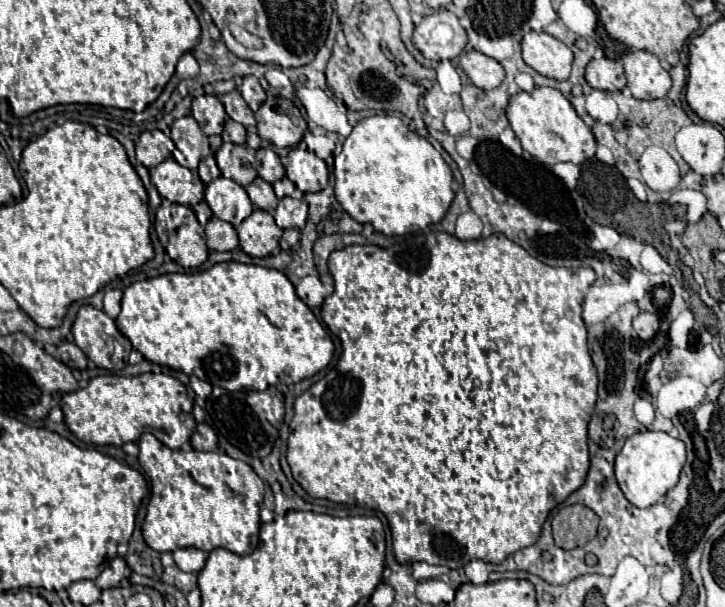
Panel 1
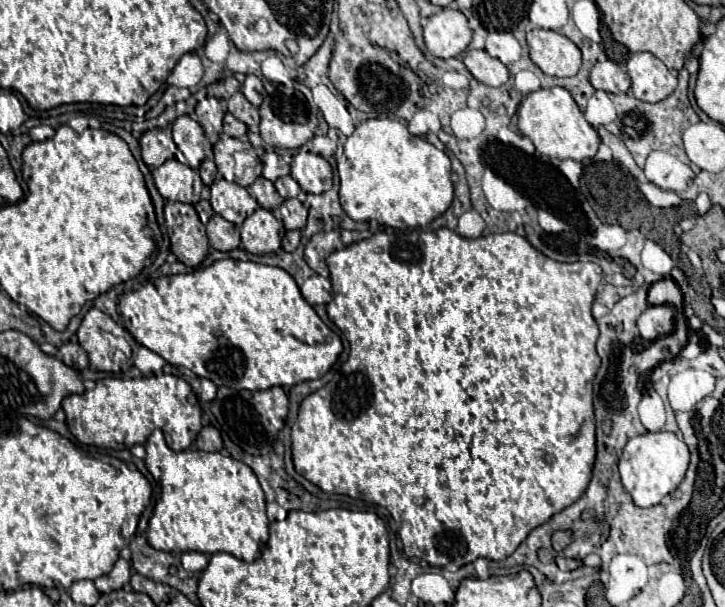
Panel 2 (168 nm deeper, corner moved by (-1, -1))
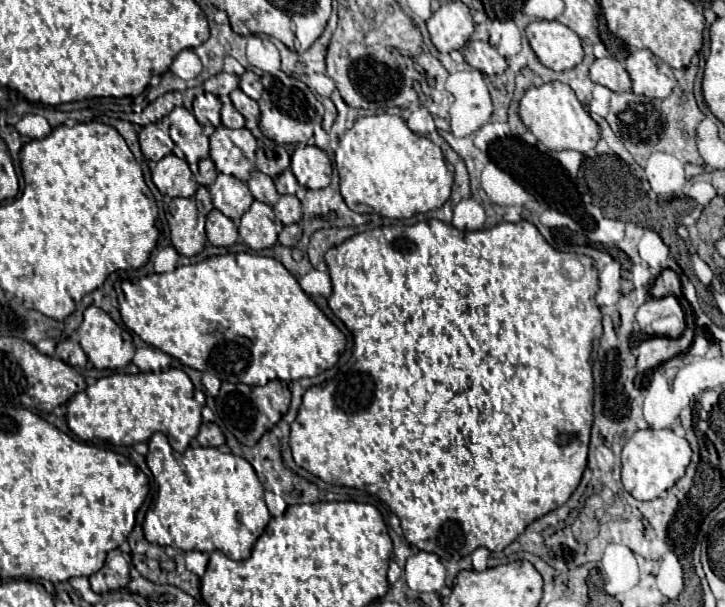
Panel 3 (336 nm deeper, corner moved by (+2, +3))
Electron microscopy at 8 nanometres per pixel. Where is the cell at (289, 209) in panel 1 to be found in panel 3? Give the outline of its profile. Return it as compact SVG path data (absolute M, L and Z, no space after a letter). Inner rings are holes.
M281 196L279 202L273 206L275 216L283 222L283 224L295 224L301 220L301 202L297 196Z

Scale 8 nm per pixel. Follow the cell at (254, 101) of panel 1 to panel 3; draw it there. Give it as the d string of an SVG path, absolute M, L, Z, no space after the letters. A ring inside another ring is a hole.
M247 70L247 72L241 76L239 88L241 88L249 98L253 98L253 100L259 100L259 96L261 96L261 92L263 92L261 78L259 78L255 72L251 72L251 70Z

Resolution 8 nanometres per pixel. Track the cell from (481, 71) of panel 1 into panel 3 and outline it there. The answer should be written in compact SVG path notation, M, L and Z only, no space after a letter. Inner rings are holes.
M467 42L463 48L463 56L469 66L487 76L497 76L507 70L505 58L489 42Z

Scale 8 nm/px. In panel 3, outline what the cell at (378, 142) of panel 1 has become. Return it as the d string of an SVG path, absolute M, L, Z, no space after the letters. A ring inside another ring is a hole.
M373 114L359 118L353 124L353 128L339 138L335 165L339 174L341 196L347 202L347 206L359 214L381 214L385 218L411 218L413 214L441 208L451 196L453 172L447 168L441 150L429 138L411 132L401 116Z

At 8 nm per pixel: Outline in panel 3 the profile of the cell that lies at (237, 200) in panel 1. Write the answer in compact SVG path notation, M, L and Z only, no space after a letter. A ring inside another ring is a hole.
M219 174L215 184L209 186L209 192L213 198L213 206L225 216L229 216L235 224L239 224L241 216L249 210L251 202L255 200L245 182L227 174Z

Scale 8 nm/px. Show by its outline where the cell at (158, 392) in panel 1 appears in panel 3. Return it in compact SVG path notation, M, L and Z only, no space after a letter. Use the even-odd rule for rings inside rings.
M179 368L138 374L115 372L99 378L93 386L69 400L67 424L71 432L85 442L107 440L115 446L147 442L155 432L161 432L175 452L185 452L199 432L201 408L205 403L205 394L196 389L189 376Z

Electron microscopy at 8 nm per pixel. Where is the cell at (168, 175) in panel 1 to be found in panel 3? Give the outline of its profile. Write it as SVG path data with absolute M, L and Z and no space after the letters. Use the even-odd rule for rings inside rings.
M175 154L161 158L151 174L159 192L171 198L191 198L197 192L197 182L193 178L193 172L189 170L189 164Z

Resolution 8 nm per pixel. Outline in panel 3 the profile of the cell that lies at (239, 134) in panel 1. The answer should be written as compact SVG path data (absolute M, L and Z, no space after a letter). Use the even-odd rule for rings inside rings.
M225 102L223 104L223 110L221 110L221 122L225 124L227 128L243 128L245 126L245 119L231 102Z

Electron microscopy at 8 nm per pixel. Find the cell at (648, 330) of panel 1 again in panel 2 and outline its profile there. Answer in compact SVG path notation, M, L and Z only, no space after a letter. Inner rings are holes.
M650 306L638 318L638 330L644 340L656 340L672 332L672 306Z

